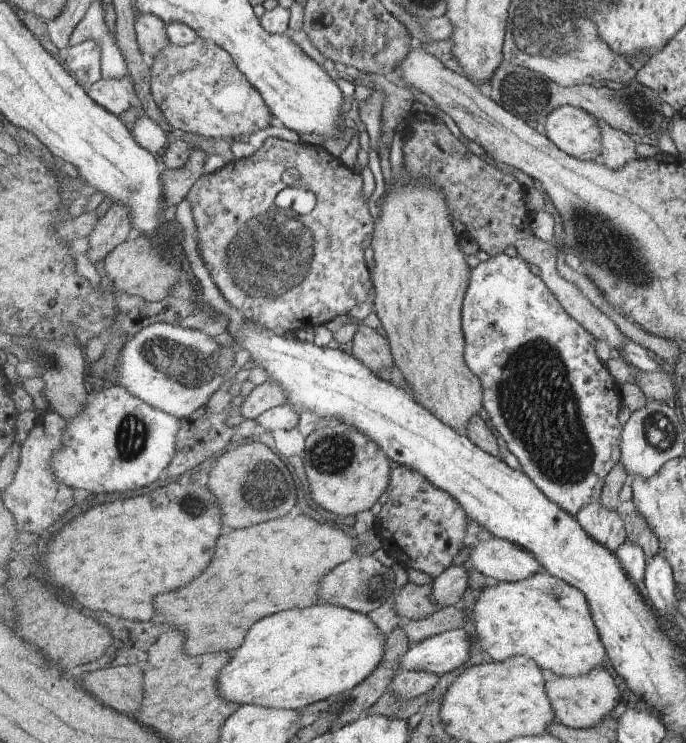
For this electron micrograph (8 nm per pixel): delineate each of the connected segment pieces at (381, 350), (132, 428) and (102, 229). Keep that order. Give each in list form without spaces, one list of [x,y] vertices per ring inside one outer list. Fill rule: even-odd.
[[[362,322],[352,340],[351,354],[361,360],[369,369],[393,369],[395,363],[390,341],[381,330],[369,328]]]
[[[113,385],[109,389],[89,398],[83,413],[68,420],[64,432],[64,442],[60,452],[52,460],[55,477],[81,496],[85,494],[125,494],[151,486],[155,480],[165,476],[166,469],[174,460],[178,447],[179,430],[182,420],[177,416],[152,408],[139,398],[132,396],[123,386]]]
[[[112,206],[108,213],[98,220],[88,236],[86,255],[94,266],[133,236],[132,223],[126,207]]]

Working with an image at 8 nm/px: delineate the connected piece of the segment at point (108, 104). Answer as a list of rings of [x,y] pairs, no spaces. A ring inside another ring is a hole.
[[[130,77],[127,79],[102,79],[88,91],[92,100],[116,116],[121,116],[137,103],[135,88]]]

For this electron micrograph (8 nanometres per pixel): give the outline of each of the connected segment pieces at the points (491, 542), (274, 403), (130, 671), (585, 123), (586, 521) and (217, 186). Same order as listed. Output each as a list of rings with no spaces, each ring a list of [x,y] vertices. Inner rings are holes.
[[[500,537],[489,538],[475,545],[467,564],[471,569],[499,582],[521,581],[543,572],[533,552]]]
[[[267,382],[253,388],[238,410],[243,419],[255,420],[287,402],[287,396],[283,396],[277,385]]]
[[[117,666],[80,674],[83,686],[105,706],[131,716],[144,701],[144,671],[139,666]]]
[[[573,106],[556,108],[544,122],[545,134],[562,152],[583,161],[603,155],[602,133],[597,118]]]
[[[602,501],[584,507],[576,516],[579,525],[594,539],[605,546],[610,552],[617,553],[627,541],[628,535],[624,528],[623,518],[618,510],[606,508]]]
[[[267,138],[254,156],[233,160],[212,174],[205,172],[186,198],[190,203],[196,245],[204,266],[225,301],[241,312],[246,320],[279,335],[295,333],[301,336],[369,300],[374,284],[367,270],[365,250],[372,246],[376,220],[373,220],[363,196],[363,176],[347,168],[325,148]],[[285,188],[303,188],[317,196],[317,206],[311,216],[301,218],[289,208],[279,207],[277,196]],[[273,228],[309,228],[311,236],[257,236],[257,230]]]

